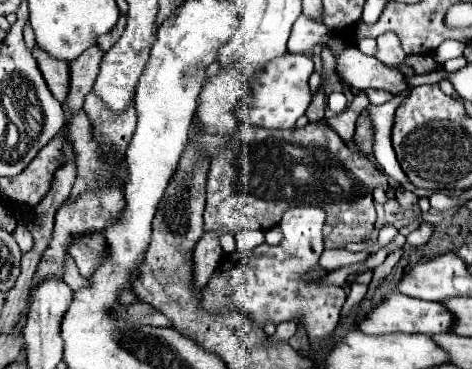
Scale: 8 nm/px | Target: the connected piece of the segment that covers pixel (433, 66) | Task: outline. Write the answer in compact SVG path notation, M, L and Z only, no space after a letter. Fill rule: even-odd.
M407 55L403 59L403 65L415 69L417 75L425 75L425 73L433 73L433 71L443 69L443 65L437 63L431 55L425 55L425 57L421 57L421 55Z

